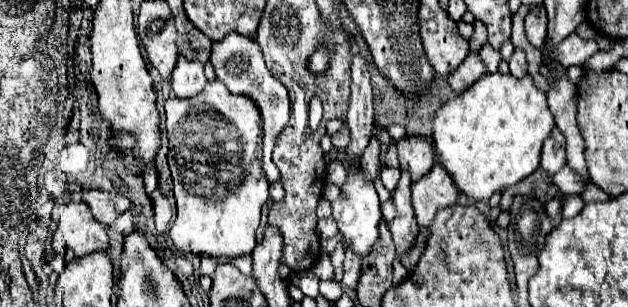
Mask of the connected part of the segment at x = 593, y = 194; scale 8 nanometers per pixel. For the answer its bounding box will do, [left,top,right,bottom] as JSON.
[582,183,610,203]

